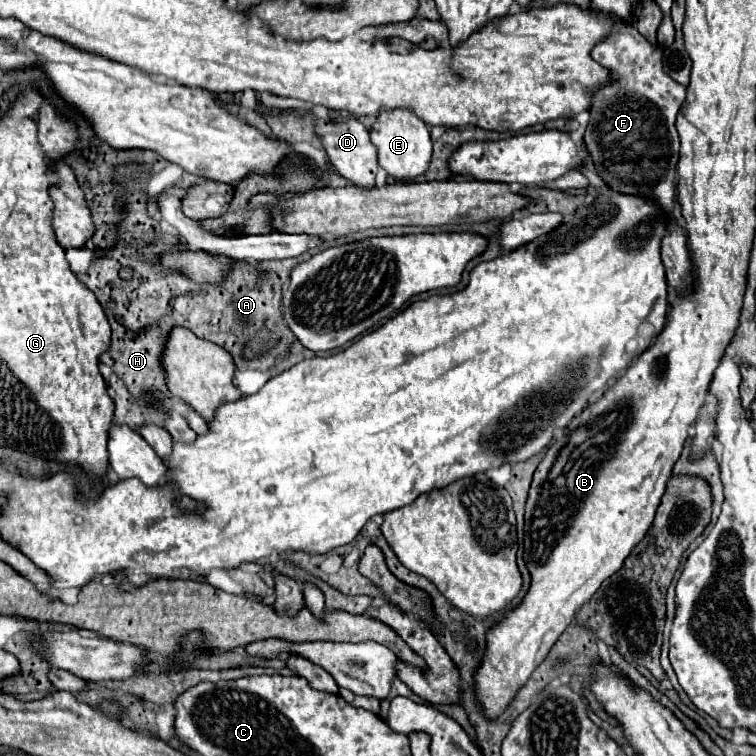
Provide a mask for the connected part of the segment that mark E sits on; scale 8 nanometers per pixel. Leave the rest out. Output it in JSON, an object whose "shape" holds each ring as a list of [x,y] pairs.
{"shape":[[[409,110],[381,112],[371,126],[371,142],[377,148],[379,166],[395,180],[409,180],[429,170],[431,164],[431,138],[427,124]]]}

